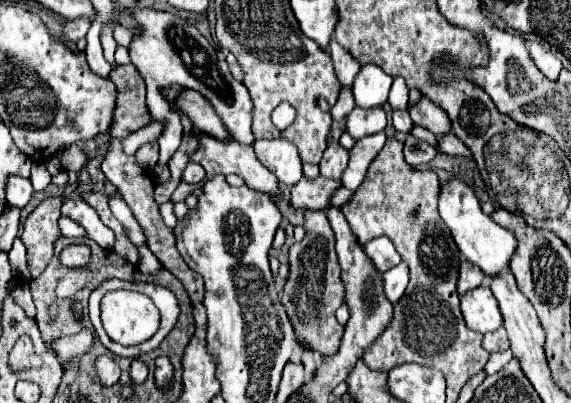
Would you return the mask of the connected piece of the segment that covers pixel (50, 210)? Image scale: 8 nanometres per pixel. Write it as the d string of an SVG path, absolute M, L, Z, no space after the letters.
M46 198L25 220L21 240L27 249L29 271L33 279L37 279L49 265L55 242L61 236L58 226L61 205L61 198Z

